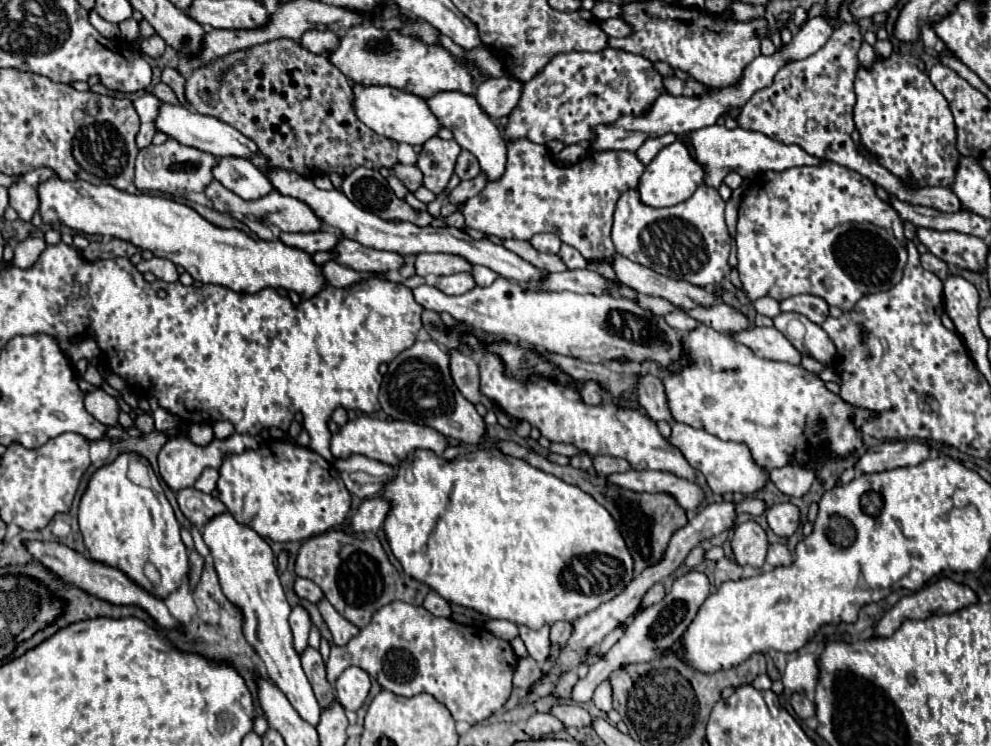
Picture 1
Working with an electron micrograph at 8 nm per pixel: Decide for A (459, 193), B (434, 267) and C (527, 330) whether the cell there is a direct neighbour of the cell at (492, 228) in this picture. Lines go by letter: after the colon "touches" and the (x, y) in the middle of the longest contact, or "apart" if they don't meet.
A: touches (474, 195)
B: apart
C: apart

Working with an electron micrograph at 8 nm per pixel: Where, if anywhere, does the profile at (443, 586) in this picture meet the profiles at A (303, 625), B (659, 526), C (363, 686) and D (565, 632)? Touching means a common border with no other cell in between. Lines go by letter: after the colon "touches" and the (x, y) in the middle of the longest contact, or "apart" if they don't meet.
A: apart
B: touches (578, 488)
C: apart
D: touches (562, 620)

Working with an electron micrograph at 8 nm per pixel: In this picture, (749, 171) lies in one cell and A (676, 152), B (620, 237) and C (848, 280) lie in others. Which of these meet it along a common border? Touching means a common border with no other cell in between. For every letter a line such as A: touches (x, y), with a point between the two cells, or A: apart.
A: touches (702, 166)
B: touches (710, 186)
C: touches (786, 169)

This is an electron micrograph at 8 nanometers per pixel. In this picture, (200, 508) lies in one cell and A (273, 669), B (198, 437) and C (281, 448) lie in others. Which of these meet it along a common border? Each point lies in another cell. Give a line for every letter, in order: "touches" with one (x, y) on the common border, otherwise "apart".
A: touches (212, 518)
B: apart
C: touches (223, 503)

